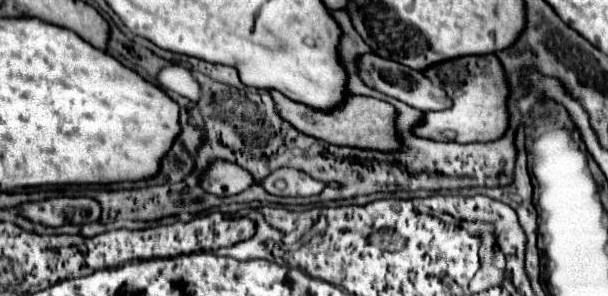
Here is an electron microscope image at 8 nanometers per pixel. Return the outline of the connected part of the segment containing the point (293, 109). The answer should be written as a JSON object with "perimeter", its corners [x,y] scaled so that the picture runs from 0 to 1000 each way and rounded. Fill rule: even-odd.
{"perimeter":[[[449,304],[446,324],[452,331],[459,385],[472,412],[479,412],[485,432],[502,446],[505,459],[535,473],[551,493],[574,493],[574,500],[594,500],[594,507],[610,500],[610,507],[623,507],[623,514],[653,514],[663,500],[663,473],[650,426],[653,372],[630,338],[600,331],[600,324],[571,324],[571,338],[561,365],[554,365],[548,378],[521,378],[502,351],[475,338],[462,311]]]}

